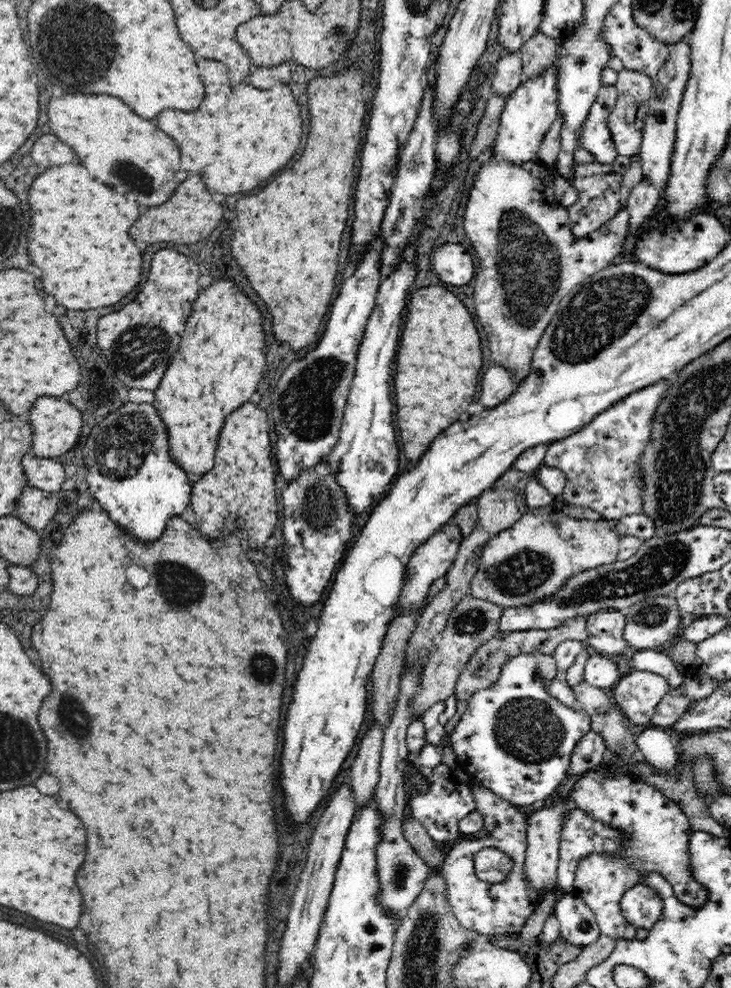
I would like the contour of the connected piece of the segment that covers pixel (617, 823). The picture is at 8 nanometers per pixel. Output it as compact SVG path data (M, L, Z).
M605 767L587 771L577 780L570 799L578 809L594 819L626 833L626 843L621 856L590 854L579 861L572 894L580 897L593 911L601 934L623 941L626 919L620 909L622 895L633 886L642 884L646 874L658 872L672 883L676 896L688 907L702 907L708 900L708 889L693 876L689 854L690 834L693 830L688 817L674 799L664 796L658 788L634 775L609 776Z

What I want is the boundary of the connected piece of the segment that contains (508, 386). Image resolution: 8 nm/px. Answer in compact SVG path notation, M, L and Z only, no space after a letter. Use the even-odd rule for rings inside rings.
M492 366L482 376L482 392L480 402L488 409L506 402L515 390L515 377L511 370L504 366Z

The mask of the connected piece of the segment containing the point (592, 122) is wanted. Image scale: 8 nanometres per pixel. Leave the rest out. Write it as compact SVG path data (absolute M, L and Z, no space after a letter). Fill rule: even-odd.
M603 86L581 124L578 145L590 152L599 164L612 164L619 155L609 129L609 114L618 98L614 86Z

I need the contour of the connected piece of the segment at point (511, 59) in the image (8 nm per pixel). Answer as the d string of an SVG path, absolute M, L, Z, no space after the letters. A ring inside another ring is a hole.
M508 51L496 64L491 90L500 96L509 96L524 80L522 61L518 51Z

